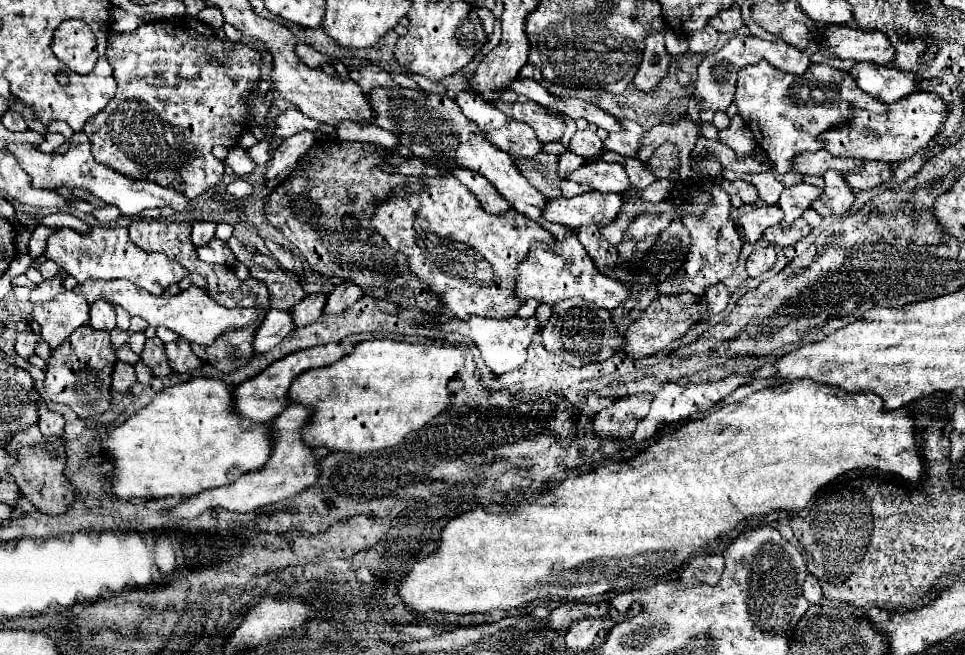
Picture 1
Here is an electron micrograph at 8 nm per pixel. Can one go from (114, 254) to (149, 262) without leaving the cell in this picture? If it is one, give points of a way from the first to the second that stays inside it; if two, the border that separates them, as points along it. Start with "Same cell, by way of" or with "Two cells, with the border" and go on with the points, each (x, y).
Same cell, by way of (142, 269)

